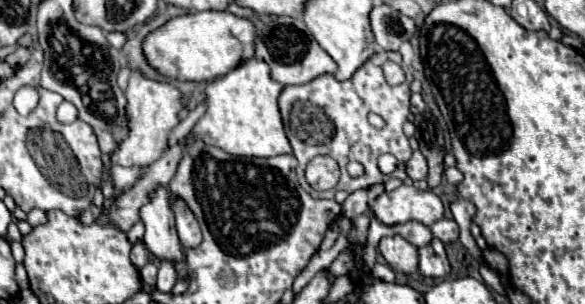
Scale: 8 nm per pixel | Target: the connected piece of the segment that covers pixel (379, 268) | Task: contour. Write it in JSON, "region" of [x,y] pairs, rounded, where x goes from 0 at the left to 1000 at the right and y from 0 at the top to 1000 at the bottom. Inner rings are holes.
{"region":[[[643,865],[634,895],[646,918],[660,928],[672,928],[677,914],[674,891],[662,868]]]}

